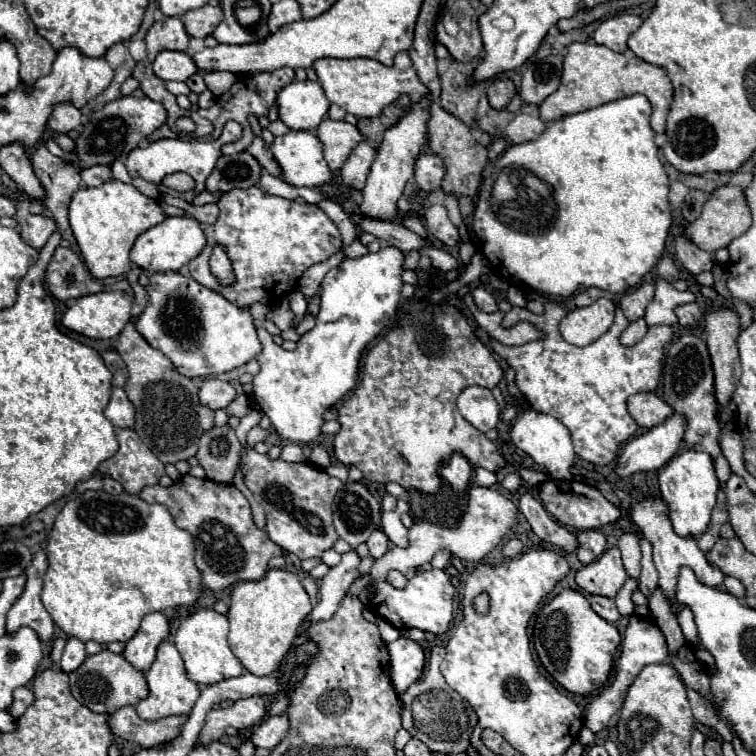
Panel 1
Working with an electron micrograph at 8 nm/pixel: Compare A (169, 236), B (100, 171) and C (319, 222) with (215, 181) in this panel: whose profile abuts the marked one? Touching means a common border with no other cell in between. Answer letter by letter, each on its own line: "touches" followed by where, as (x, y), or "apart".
A: apart
B: apart
C: touches (239, 187)

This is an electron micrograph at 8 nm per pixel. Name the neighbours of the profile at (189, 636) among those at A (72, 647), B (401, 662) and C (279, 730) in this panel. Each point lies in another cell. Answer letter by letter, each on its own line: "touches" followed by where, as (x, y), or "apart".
A: apart
B: apart
C: apart

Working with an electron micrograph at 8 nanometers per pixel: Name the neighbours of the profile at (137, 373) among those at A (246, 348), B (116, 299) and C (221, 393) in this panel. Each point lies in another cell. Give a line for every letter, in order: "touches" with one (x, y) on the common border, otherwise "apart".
A: touches (162, 352)
B: touches (122, 330)
C: touches (202, 402)

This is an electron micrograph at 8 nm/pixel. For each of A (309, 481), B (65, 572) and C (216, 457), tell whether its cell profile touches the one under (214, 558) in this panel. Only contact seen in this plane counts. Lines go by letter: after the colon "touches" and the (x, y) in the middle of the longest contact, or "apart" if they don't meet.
A: touches (272, 540)
B: touches (179, 528)
C: touches (217, 481)

